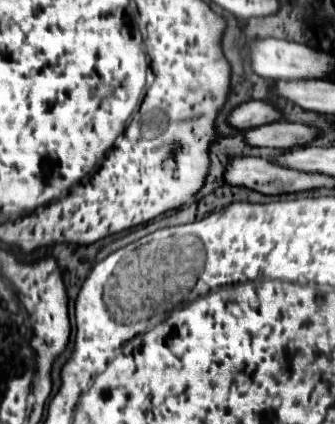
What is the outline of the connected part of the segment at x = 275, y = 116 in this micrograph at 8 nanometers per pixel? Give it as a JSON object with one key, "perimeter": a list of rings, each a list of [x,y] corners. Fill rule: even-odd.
{"perimeter":[[[245,101],[237,105],[227,117],[227,123],[233,129],[241,129],[241,131],[273,121],[279,121],[279,111],[265,101]]]}

